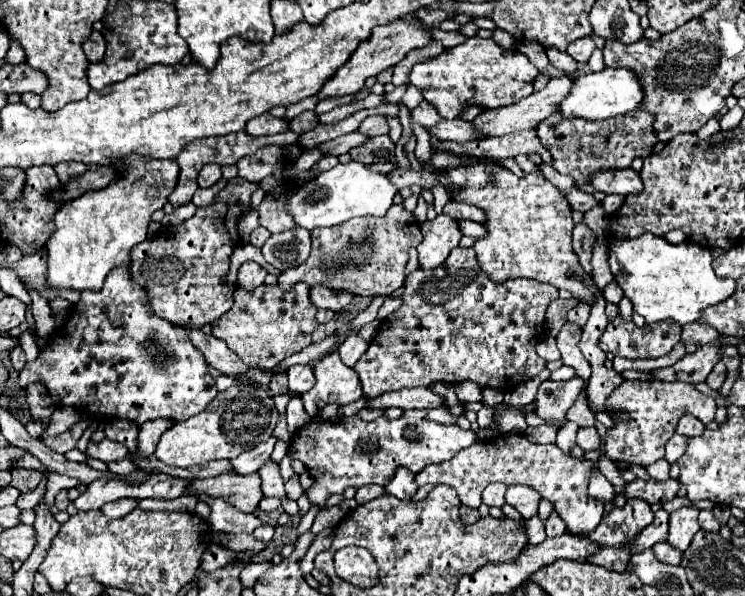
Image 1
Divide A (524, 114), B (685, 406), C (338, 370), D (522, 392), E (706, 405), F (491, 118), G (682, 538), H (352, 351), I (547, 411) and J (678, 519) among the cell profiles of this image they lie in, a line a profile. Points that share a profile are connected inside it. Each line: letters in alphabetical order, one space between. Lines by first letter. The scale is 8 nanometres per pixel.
A F
B E
C
D
G J
H
I

